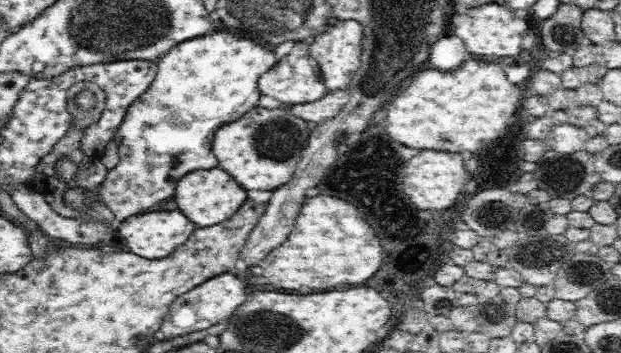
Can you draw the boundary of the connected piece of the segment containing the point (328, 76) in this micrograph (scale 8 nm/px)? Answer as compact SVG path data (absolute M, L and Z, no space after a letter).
M336 18L327 27L327 31L317 35L315 42L309 46L309 53L322 71L328 92L348 90L352 77L361 65L363 37L363 26L357 21Z

